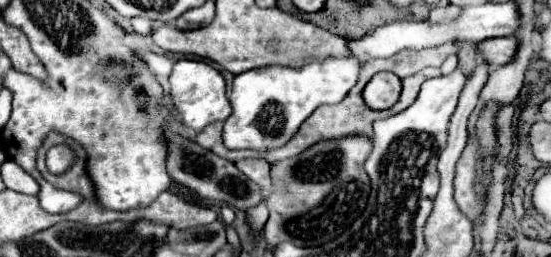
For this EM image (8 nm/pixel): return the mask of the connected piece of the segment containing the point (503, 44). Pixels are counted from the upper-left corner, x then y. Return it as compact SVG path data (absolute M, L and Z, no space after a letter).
M514 36L506 38L490 38L478 44L478 50L484 54L484 60L490 62L490 66L504 66L514 60L518 50L518 40Z

